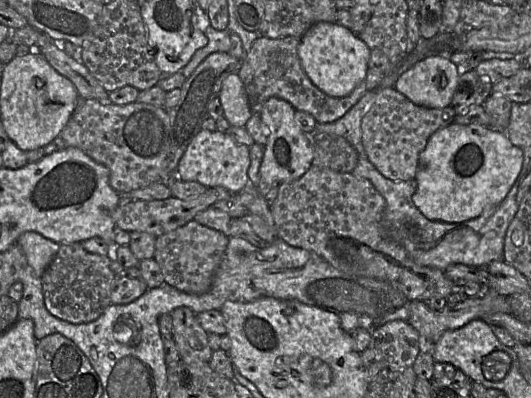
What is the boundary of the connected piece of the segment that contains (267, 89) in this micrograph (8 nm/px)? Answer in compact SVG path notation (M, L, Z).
M261 36L245 53L238 75L242 80L254 113L259 113L262 105L271 97L278 97L289 102L296 110L311 114L318 123L331 123L342 118L366 93L381 88L387 74L368 69L366 78L348 96L330 97L319 90L304 72L298 46L301 38L281 37L270 39Z

